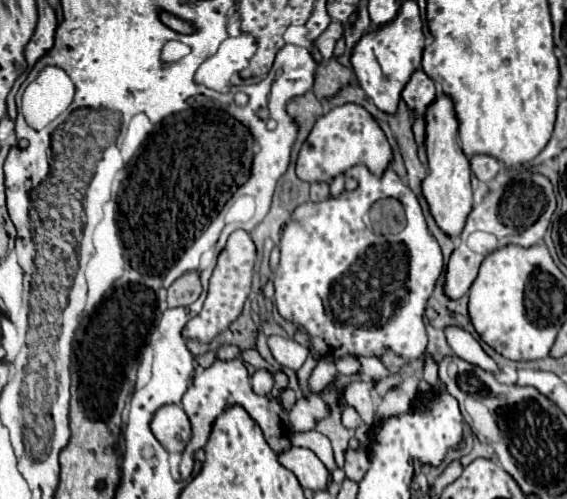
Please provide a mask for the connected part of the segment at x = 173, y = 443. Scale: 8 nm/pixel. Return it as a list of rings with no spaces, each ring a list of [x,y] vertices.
[[[181,405],[161,407],[151,421],[151,429],[169,453],[183,453],[191,439],[191,421]]]

